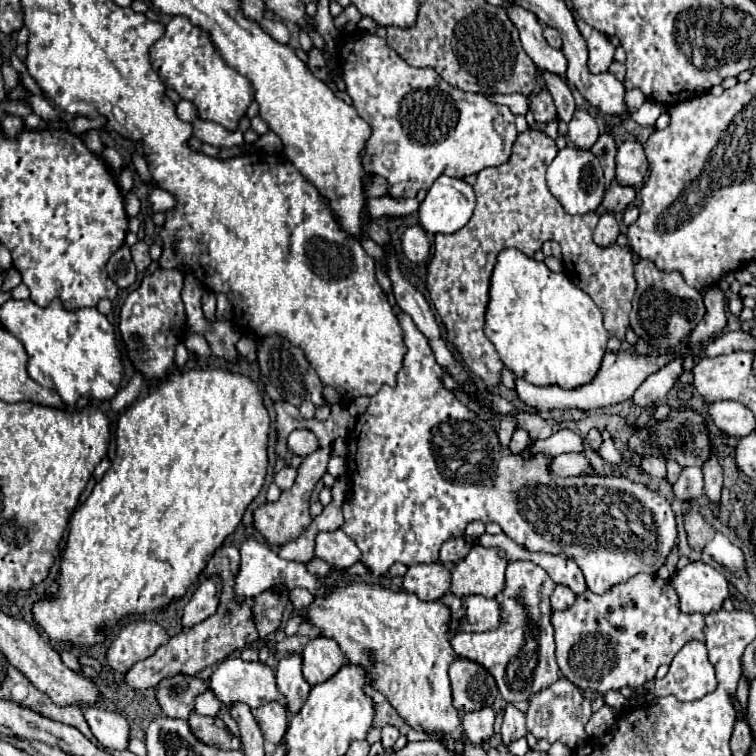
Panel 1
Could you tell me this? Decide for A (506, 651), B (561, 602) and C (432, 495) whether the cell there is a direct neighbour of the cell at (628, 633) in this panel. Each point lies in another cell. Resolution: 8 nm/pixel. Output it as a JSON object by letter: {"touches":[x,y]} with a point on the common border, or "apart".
{"A":{"touches":[555,643]},"B":{"touches":[567,607]},"C":{"touches":[621,583]}}

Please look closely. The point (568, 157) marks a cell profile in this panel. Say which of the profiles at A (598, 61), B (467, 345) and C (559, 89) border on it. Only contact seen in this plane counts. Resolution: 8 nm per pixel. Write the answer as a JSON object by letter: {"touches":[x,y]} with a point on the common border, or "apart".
{"A":"apart","B":{"touches":[556,198]},"C":"apart"}

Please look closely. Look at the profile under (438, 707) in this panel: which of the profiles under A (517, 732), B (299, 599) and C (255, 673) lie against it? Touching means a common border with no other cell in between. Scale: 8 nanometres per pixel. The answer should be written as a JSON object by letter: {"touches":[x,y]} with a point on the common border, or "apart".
{"A":"apart","B":{"touches":[309,605]},"C":"apart"}

